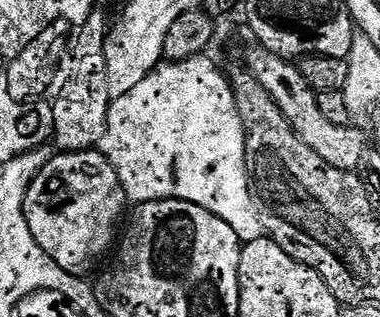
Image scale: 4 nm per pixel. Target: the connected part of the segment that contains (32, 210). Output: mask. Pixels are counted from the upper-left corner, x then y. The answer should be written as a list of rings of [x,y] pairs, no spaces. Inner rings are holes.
[[[60,152],[48,161],[45,168],[33,179],[27,189],[25,212],[29,229],[39,248],[65,273],[87,275],[91,269],[90,261],[95,261],[107,248],[113,245],[113,231],[120,224],[119,212],[125,202],[125,190],[119,179],[119,172],[102,152]]]

